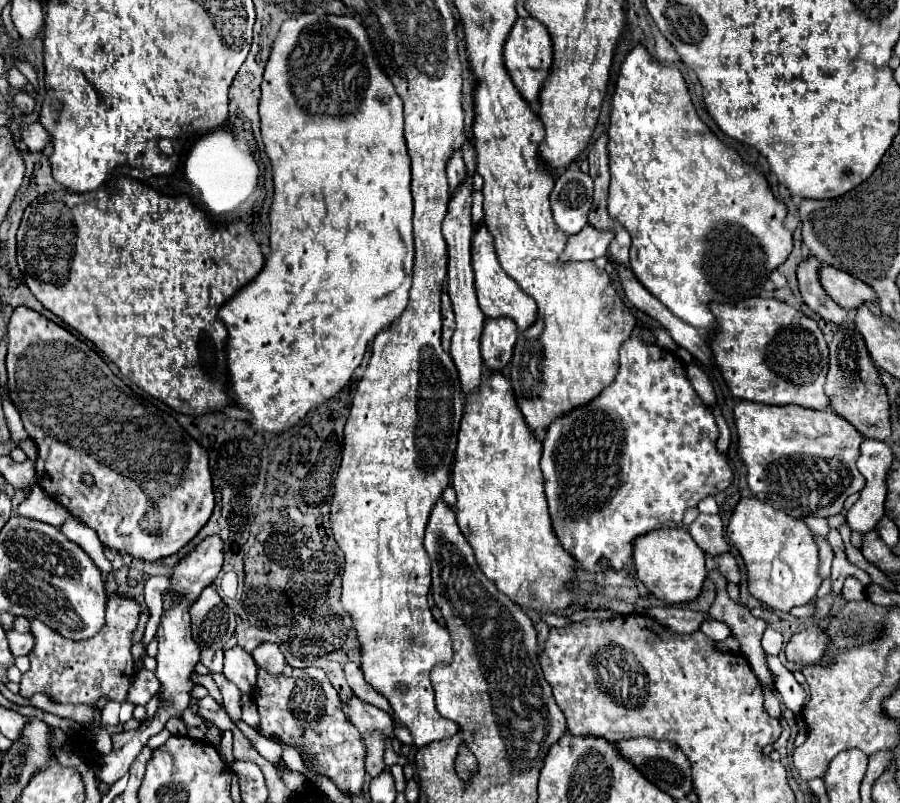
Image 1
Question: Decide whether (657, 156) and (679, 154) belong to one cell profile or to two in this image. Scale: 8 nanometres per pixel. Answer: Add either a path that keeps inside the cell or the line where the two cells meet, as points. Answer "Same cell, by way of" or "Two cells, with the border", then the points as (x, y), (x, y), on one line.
Same cell, by way of (668, 157)

